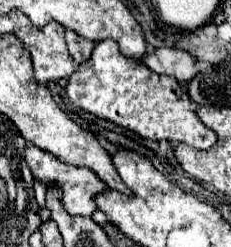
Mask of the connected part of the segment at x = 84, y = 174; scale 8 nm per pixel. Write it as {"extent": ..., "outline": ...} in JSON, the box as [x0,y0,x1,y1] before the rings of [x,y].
{"extent":[24,143,106,215],"outline":[[[26,143],[24,157],[26,157],[26,163],[36,181],[44,183],[46,187],[58,185],[58,189],[62,189],[62,205],[66,207],[66,211],[70,215],[92,215],[92,211],[96,209],[94,197],[106,189],[106,183],[100,181],[90,169],[66,165],[64,161],[58,161],[54,155],[50,155],[44,149],[38,149],[36,145],[30,145],[30,143]]]}

